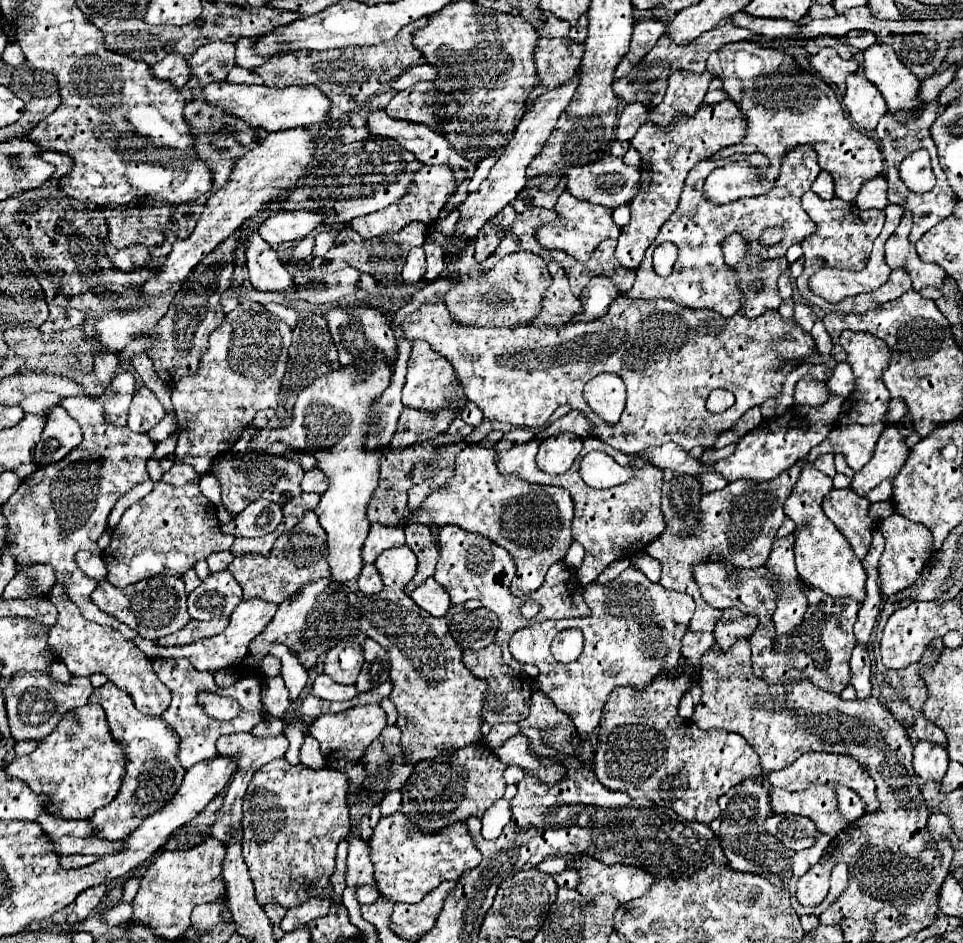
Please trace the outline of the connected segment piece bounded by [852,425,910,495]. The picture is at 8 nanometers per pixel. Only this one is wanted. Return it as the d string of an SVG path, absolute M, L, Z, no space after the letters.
M888 425L876 443L872 459L860 471L854 473L852 491L856 491L858 495L866 495L880 481L892 481L904 465L908 453L910 449L904 445L904 437L898 433L896 425Z

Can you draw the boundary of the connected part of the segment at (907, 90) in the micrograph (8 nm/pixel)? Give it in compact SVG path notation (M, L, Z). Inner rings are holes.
M872 45L868 47L864 53L864 75L868 81L872 81L878 91L884 95L886 103L888 103L888 111L896 113L898 119L902 121L904 115L916 107L922 105L922 101L918 101L918 89L920 89L920 81L916 79L916 75L912 75L896 57L894 49L890 49L890 45Z

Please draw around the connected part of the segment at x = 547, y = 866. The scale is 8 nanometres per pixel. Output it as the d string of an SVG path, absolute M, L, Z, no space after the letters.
M548 857L546 861L542 861L542 863L538 865L540 871L550 873L550 875L558 875L558 873L562 873L566 867L568 867L566 859L560 859L560 857Z

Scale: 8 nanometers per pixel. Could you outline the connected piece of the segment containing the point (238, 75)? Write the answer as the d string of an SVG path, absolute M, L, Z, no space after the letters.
M234 65L234 69L228 73L226 81L230 81L230 83L248 83L248 85L256 83L258 85L258 83L262 83L262 77L258 77L258 73L250 71L250 69L242 69L242 67Z

